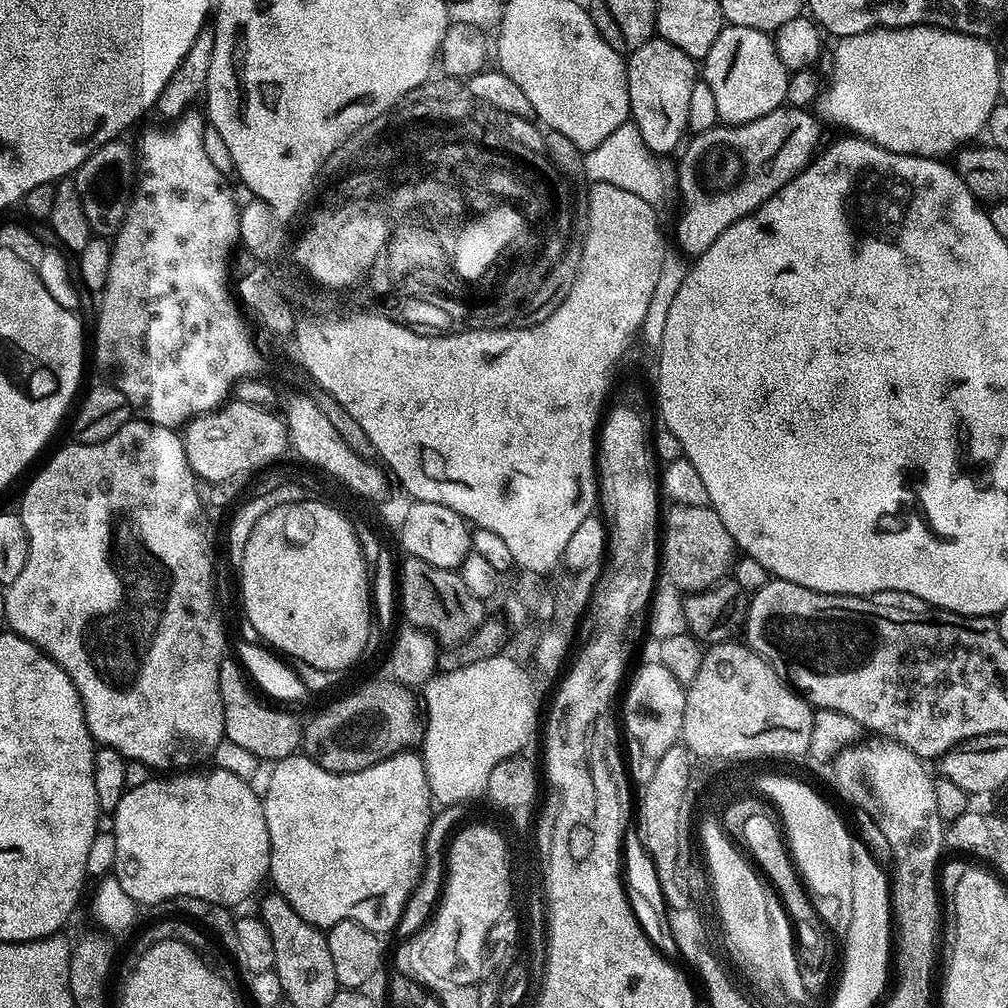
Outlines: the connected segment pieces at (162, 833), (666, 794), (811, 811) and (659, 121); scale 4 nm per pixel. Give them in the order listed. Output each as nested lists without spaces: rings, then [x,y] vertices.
[[[192,770],[187,774],[168,774],[165,780],[153,778],[146,786],[127,789],[118,802],[112,824],[116,835],[116,881],[137,905],[179,901],[182,896],[205,899],[224,908],[235,909],[269,875],[272,857],[270,830],[266,830],[264,801],[249,781],[226,770]]]
[[[670,746],[662,754],[662,762],[654,770],[654,778],[643,785],[640,796],[640,809],[634,812],[634,825],[641,844],[653,860],[657,870],[658,882],[664,895],[664,903],[669,909],[675,904],[684,904],[684,896],[676,896],[676,856],[684,852],[684,787],[685,756],[675,746]]]
[[[785,774],[781,779],[765,779],[764,789],[759,795],[776,803],[786,843],[805,885],[817,897],[825,896],[844,906],[851,905],[853,833],[848,833],[839,814],[810,785],[791,778],[791,775]]]
[[[653,38],[638,50],[631,52],[626,63],[630,94],[628,111],[631,123],[638,126],[638,134],[642,134],[642,142],[646,142],[651,152],[663,154],[674,151],[675,153],[681,147],[688,132],[690,94],[694,91],[698,79],[697,61],[691,60],[685,52],[678,50],[678,46]]]

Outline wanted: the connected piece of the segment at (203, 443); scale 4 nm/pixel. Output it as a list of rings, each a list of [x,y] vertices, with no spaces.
[[[229,399],[214,408],[210,412],[204,412],[201,416],[194,416],[182,428],[182,439],[184,441],[184,453],[199,479],[207,480],[211,484],[225,482],[226,479],[233,477],[235,473],[250,472],[256,474],[259,468],[264,468],[267,464],[272,464],[285,451],[289,451],[288,429],[284,427],[283,419],[276,416],[267,407],[251,405],[249,402],[242,402]]]

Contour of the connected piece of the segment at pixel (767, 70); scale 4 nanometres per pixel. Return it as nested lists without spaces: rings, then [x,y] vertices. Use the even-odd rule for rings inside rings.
[[[728,24],[720,31],[702,62],[702,78],[713,91],[718,114],[725,124],[745,124],[781,107],[786,101],[789,75],[769,33],[737,24]]]

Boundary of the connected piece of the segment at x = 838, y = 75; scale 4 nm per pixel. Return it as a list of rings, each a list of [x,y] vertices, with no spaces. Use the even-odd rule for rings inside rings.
[[[911,24],[909,28],[871,28],[869,32],[863,32],[862,34],[854,34],[853,36],[846,36],[835,41],[836,44],[836,61],[832,64],[832,80],[833,84],[826,88],[826,96],[828,92],[828,112],[837,120],[838,123],[842,124],[844,129],[849,130],[858,136],[863,136],[865,140],[872,141],[873,144],[882,146],[886,150],[891,152],[897,152],[898,154],[906,154],[907,156],[927,156],[929,158],[944,158],[947,157],[947,152],[949,154],[955,153],[962,145],[967,142],[972,142],[977,139],[976,136],[985,131],[988,127],[988,119],[990,118],[990,110],[994,110],[994,106],[1001,103],[1002,97],[1000,94],[1000,61],[1001,57],[996,56],[996,48],[983,36],[971,36],[965,32],[953,32],[950,28],[937,28],[934,24]]]

